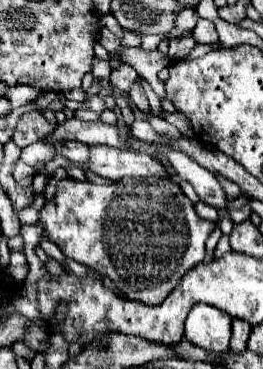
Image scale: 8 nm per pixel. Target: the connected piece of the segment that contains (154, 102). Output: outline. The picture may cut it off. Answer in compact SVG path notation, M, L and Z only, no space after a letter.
M139 77L139 81L141 81L141 83L143 83L143 85L141 85L141 87L143 87L143 89L145 89L145 93L148 98L149 105L151 107L151 113L154 116L161 116L163 108L161 106L160 99L154 93L154 91L150 87L149 83L147 83L147 81L145 81L145 79L143 79L143 77Z

